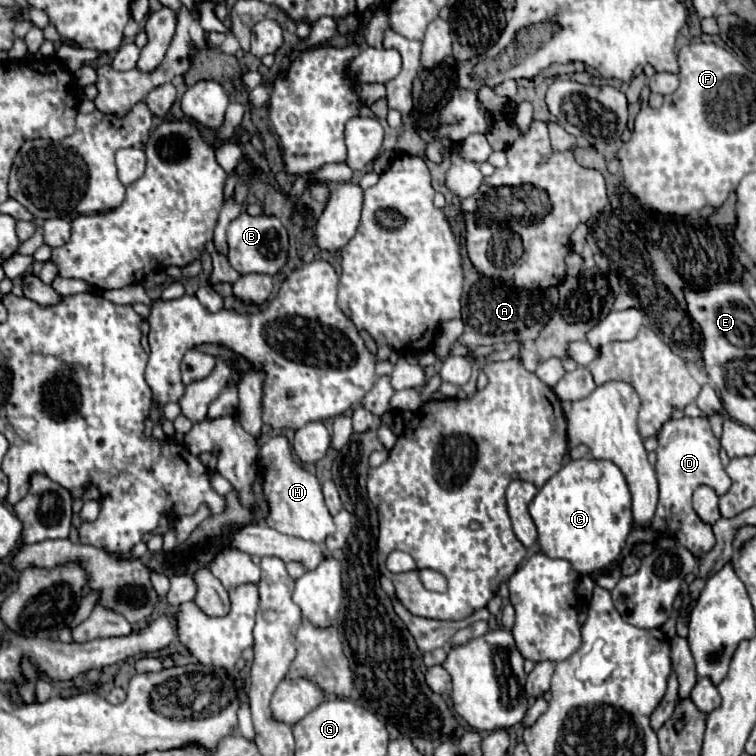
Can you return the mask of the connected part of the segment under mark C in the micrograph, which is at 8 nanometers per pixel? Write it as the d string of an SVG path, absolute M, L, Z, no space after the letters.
M569 460L553 474L529 504L539 532L539 546L547 556L565 558L579 574L591 574L615 562L631 532L631 494L621 470L609 460Z

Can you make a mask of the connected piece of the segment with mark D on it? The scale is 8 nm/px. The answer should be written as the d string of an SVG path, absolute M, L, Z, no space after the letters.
M705 416L673 420L673 426L675 426L675 432L669 436L665 444L657 448L655 472L659 480L659 504L657 504L657 512L651 526L653 530L665 536L677 538L687 550L695 554L695 558L699 558L701 554L707 554L713 548L715 536L711 532L711 526L703 524L703 520L693 510L691 494L697 486L705 484L705 486L711 486L721 496L729 490L731 480L721 466L719 440L713 434L709 420Z

